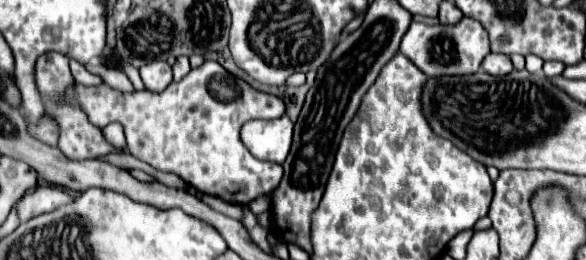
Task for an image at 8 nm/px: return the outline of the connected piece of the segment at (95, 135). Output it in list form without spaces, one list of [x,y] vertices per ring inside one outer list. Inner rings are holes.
[[[48,52],[48,54],[42,54],[38,60],[36,60],[36,66],[34,66],[34,80],[36,80],[36,88],[42,96],[42,102],[46,106],[46,114],[56,122],[56,126],[60,128],[60,136],[58,136],[58,148],[66,154],[66,156],[72,156],[76,160],[82,160],[82,158],[98,158],[98,156],[106,156],[106,154],[126,154],[126,150],[120,150],[120,148],[114,148],[112,144],[106,142],[104,134],[102,134],[102,128],[94,126],[86,112],[72,104],[68,98],[66,98],[66,90],[72,88],[76,82],[70,74],[70,68],[68,68],[68,58],[64,54],[58,54],[58,52]]]

